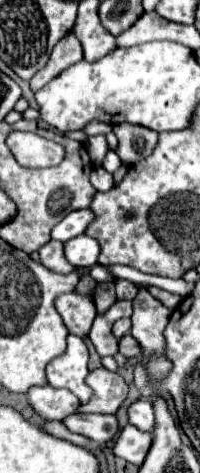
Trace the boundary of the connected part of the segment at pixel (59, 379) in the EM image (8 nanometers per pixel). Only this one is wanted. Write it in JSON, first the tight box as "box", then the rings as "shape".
{"box":[47,335,93,405],"shape":[[[69,335],[65,353],[55,357],[47,365],[49,385],[55,389],[69,389],[81,401],[81,405],[89,403],[93,395],[91,387],[87,387],[85,383],[85,377],[89,373],[87,359],[89,359],[89,353],[87,353],[85,341],[77,335]]]}

